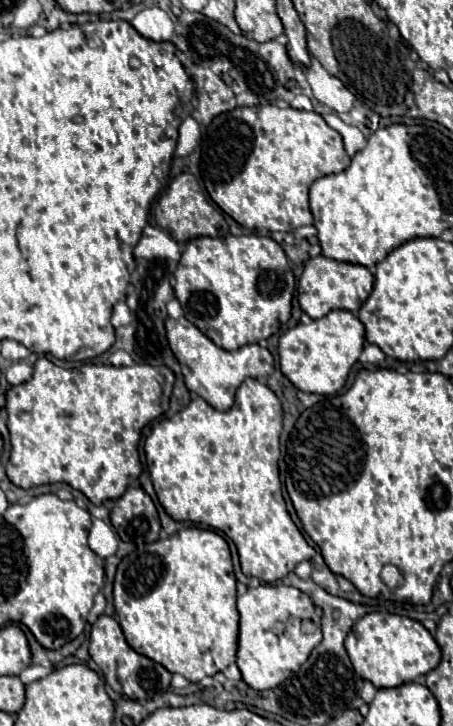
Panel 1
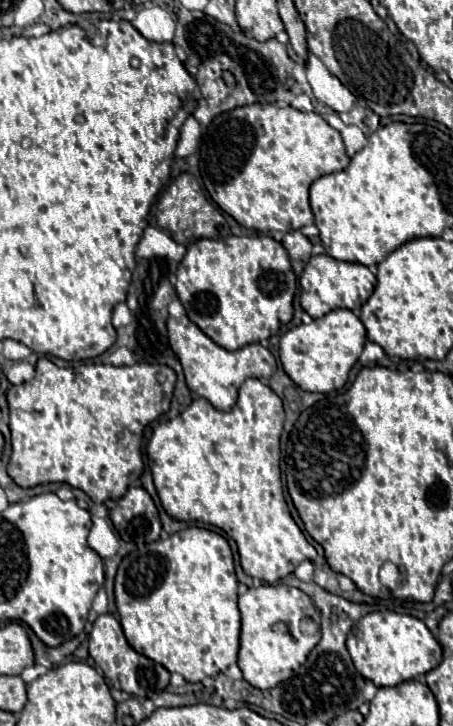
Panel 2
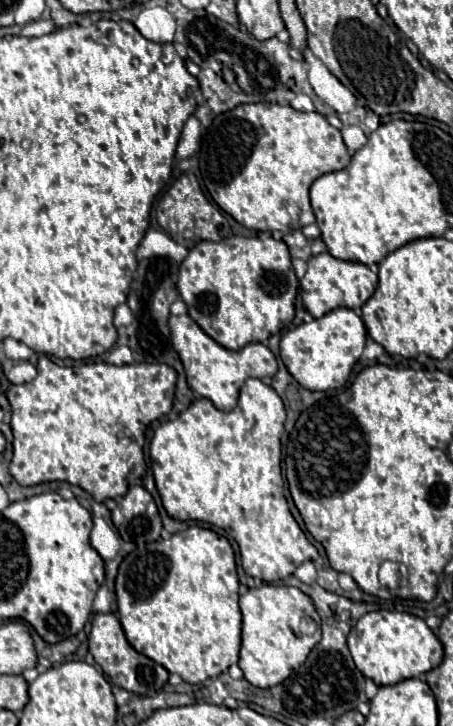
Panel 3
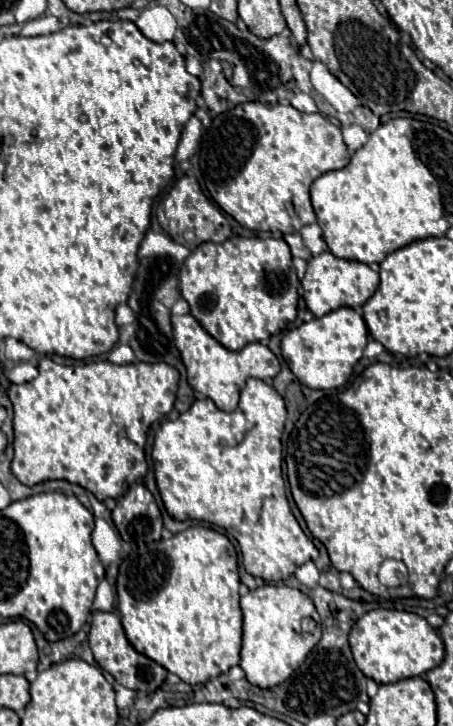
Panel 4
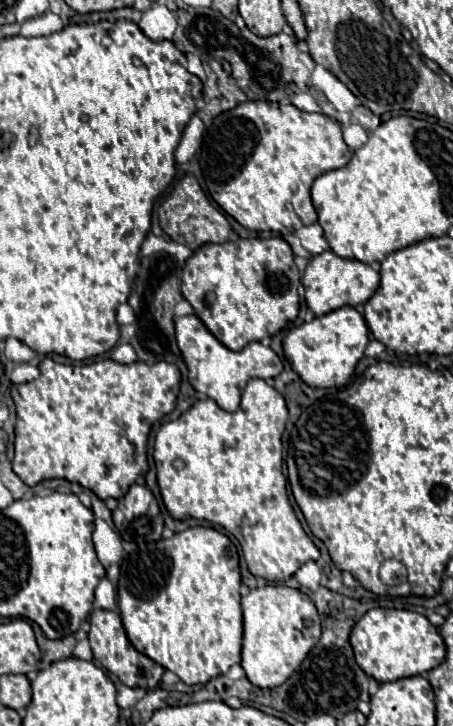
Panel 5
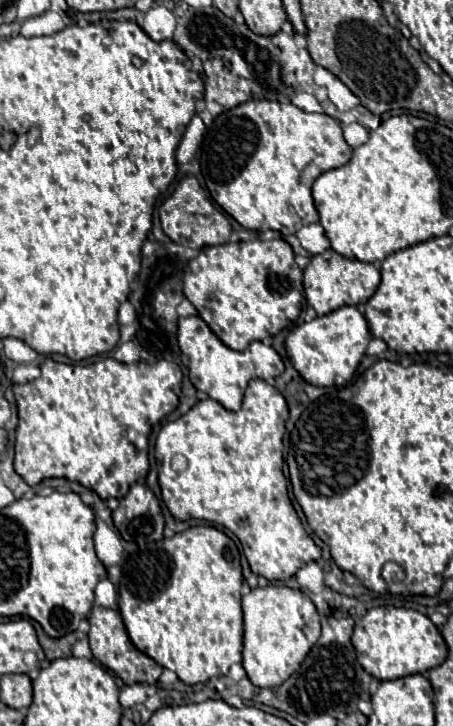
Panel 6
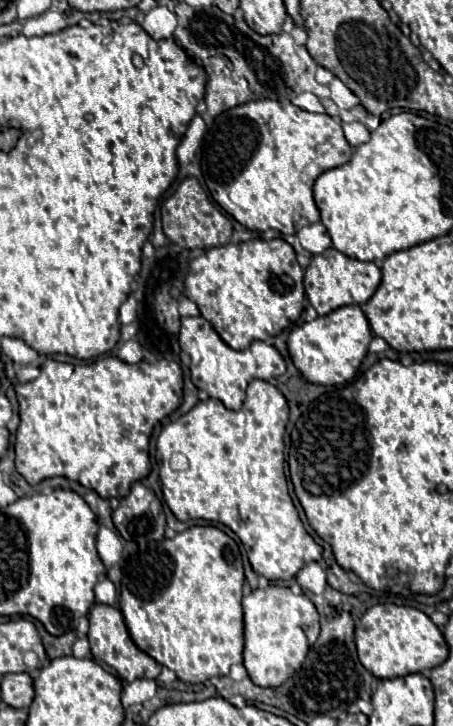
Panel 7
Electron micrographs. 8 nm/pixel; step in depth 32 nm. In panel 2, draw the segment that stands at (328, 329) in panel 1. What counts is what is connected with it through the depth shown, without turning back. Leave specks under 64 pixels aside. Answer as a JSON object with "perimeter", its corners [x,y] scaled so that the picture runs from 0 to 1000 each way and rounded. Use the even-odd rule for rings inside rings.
{"perimeter":[[[764,424],[724,430],[720,435],[689,441],[684,446],[662,446],[636,455],[618,466],[618,499],[631,515],[680,540],[733,540],[751,537],[773,515],[773,507],[786,501],[804,482],[808,452],[799,441]]]}

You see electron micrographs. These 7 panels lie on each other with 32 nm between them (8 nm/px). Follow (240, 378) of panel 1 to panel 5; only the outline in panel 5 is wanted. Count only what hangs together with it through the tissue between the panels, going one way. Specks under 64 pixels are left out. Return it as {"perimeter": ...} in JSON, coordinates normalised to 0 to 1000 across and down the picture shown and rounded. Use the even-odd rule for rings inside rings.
{"perimeter":[[[428,433],[389,438],[389,468],[415,504],[419,529],[437,540],[450,540],[455,545],[464,545],[472,554],[481,554],[486,562],[503,567],[517,567],[521,562],[530,562],[530,545],[552,521],[600,523],[627,510],[614,488],[596,477],[583,477],[578,471],[552,471],[539,482],[517,485],[499,479],[494,474],[486,474],[486,468],[477,468],[477,463],[459,457],[455,446]]]}

